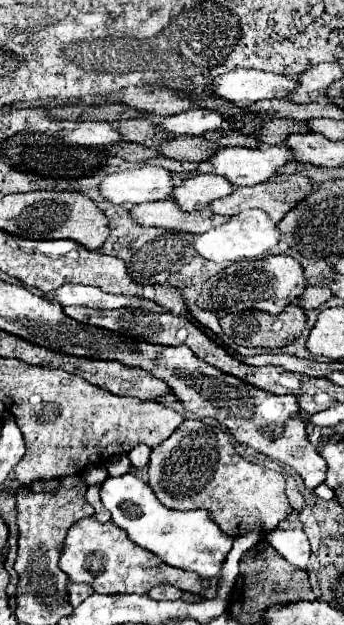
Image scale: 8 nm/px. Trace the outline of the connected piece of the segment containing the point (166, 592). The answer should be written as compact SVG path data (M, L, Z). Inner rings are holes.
M160 585L160 587L152 587L148 593L146 593L150 599L156 599L156 601L164 601L164 599L180 599L182 591L172 587L172 585Z

